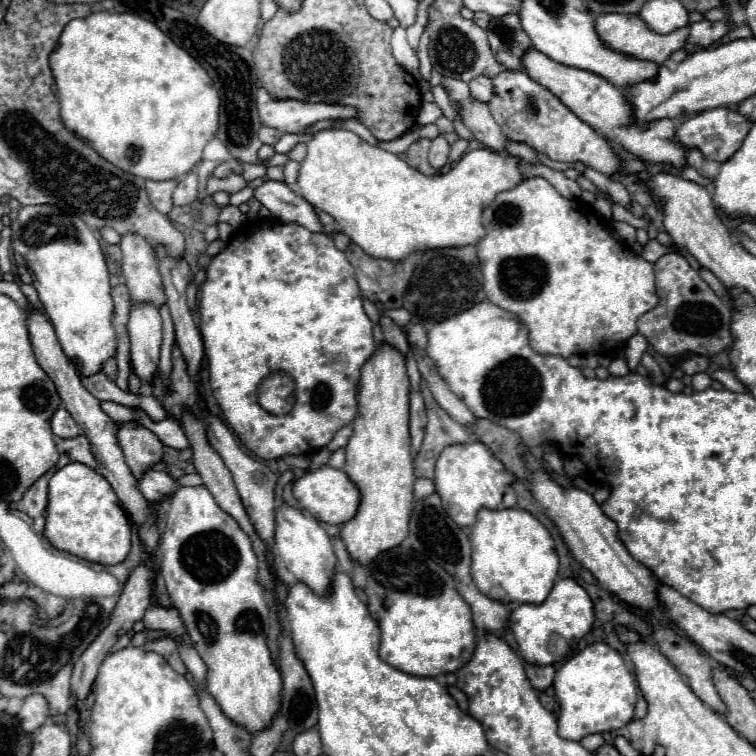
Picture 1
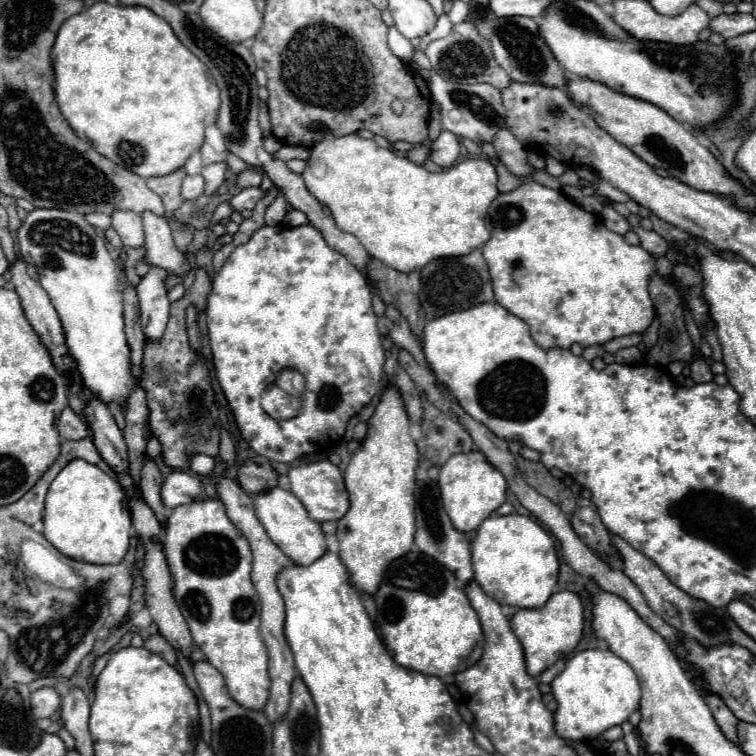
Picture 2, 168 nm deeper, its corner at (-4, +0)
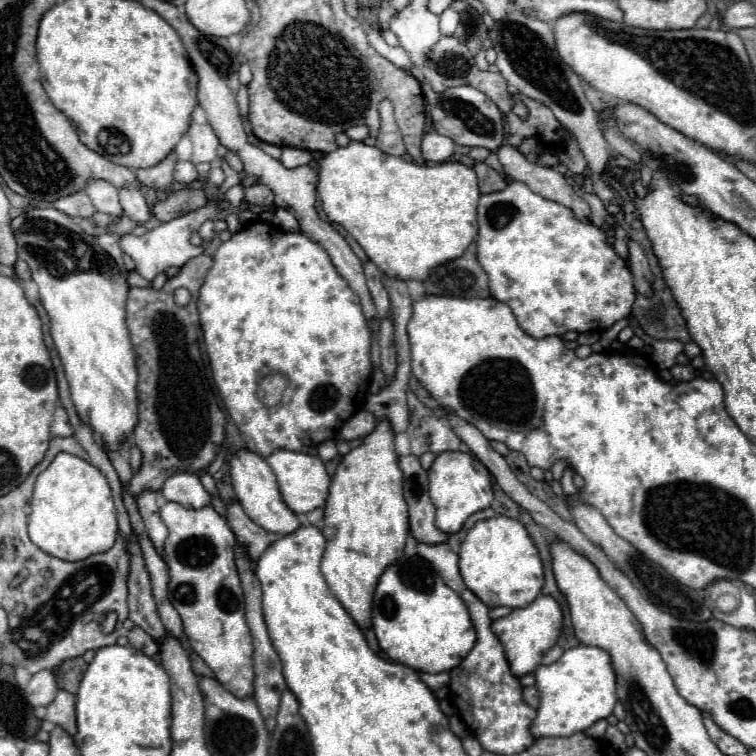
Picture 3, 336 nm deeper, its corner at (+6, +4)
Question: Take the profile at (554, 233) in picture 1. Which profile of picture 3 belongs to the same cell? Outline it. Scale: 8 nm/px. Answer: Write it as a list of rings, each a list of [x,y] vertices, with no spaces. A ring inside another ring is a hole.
[[[511,180],[507,188],[499,192],[479,198],[477,224],[477,260],[489,276],[489,292],[495,300],[513,310],[521,330],[529,336],[563,336],[569,330],[603,332],[631,314],[635,304],[633,274],[627,268],[627,260],[623,260],[609,242],[613,230],[601,230],[591,222],[577,220],[571,208],[539,196],[517,180]]]

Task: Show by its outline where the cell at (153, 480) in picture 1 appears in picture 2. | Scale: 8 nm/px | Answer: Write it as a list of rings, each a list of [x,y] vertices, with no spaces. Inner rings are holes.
[[[173,470],[161,488],[161,498],[167,508],[177,508],[181,504],[203,500],[205,488],[197,476],[183,470]]]

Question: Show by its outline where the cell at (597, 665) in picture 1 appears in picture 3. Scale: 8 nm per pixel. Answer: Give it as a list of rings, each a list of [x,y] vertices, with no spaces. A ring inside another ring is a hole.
[[[575,646],[569,648],[555,664],[549,666],[539,666],[535,670],[535,686],[541,696],[541,704],[537,708],[537,718],[531,724],[531,732],[535,738],[545,738],[545,736],[571,736],[575,732],[583,732],[589,726],[593,726],[597,720],[603,720],[613,714],[613,708],[617,704],[617,676],[615,668],[611,662],[611,656],[597,648],[597,646]]]

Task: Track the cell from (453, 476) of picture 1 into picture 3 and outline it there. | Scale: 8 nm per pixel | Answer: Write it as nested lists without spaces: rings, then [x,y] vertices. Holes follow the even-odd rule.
[[[443,452],[435,458],[433,466],[429,468],[429,494],[437,514],[435,518],[437,528],[441,528],[445,534],[457,534],[471,514],[491,506],[493,502],[491,474],[473,454]]]

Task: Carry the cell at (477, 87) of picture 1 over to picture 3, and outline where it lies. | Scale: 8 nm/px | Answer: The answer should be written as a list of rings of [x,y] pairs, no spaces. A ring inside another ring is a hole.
[[[427,80],[421,84],[421,88],[423,88],[427,104],[431,106],[433,128],[439,134],[449,136],[455,144],[469,146],[469,148],[471,146],[483,146],[487,150],[497,150],[503,144],[503,120],[501,120],[503,116],[501,116],[501,110],[481,90],[465,84],[465,86],[447,88],[443,92],[435,92]]]

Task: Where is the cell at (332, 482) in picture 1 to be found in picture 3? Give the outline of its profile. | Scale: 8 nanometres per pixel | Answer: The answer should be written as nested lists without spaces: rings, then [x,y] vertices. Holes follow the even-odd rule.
[[[277,450],[271,456],[267,456],[265,460],[267,460],[267,464],[271,466],[271,470],[277,476],[279,490],[281,490],[281,496],[283,496],[285,504],[295,514],[307,514],[307,512],[315,510],[315,508],[323,508],[327,504],[331,478],[329,478],[329,474],[325,470],[325,464],[317,456],[291,452],[291,450]]]

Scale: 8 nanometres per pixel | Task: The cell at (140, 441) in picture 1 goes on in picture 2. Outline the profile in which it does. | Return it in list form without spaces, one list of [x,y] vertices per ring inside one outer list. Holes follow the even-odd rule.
[[[147,460],[141,472],[141,494],[143,494],[145,504],[155,512],[161,528],[165,528],[167,516],[165,516],[165,506],[161,502],[161,484],[163,484],[163,478],[161,478],[159,468],[155,466],[153,460]]]

